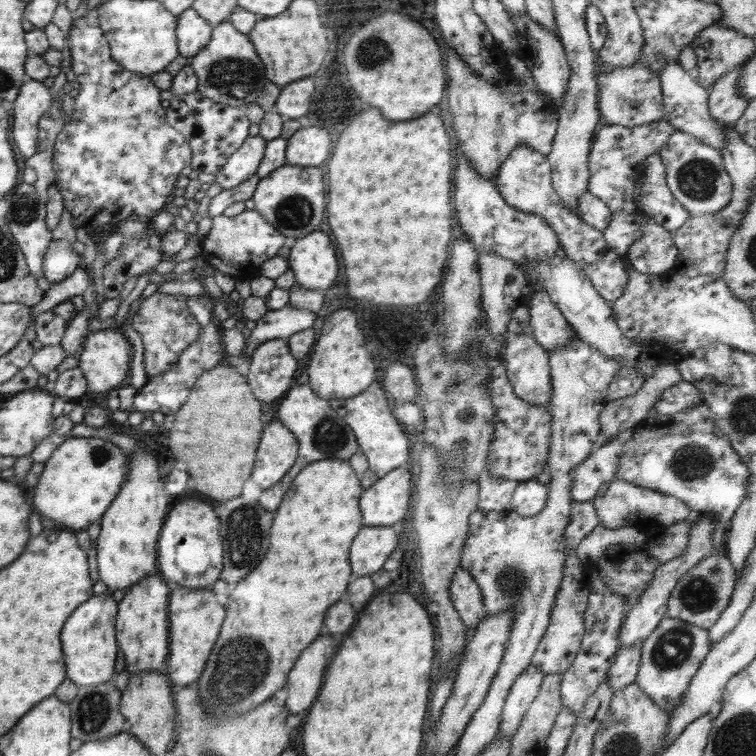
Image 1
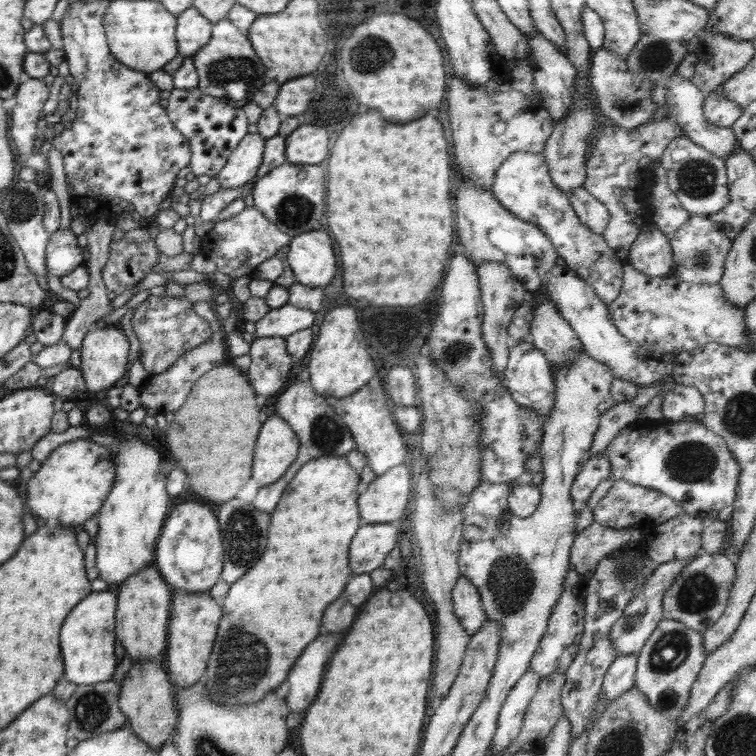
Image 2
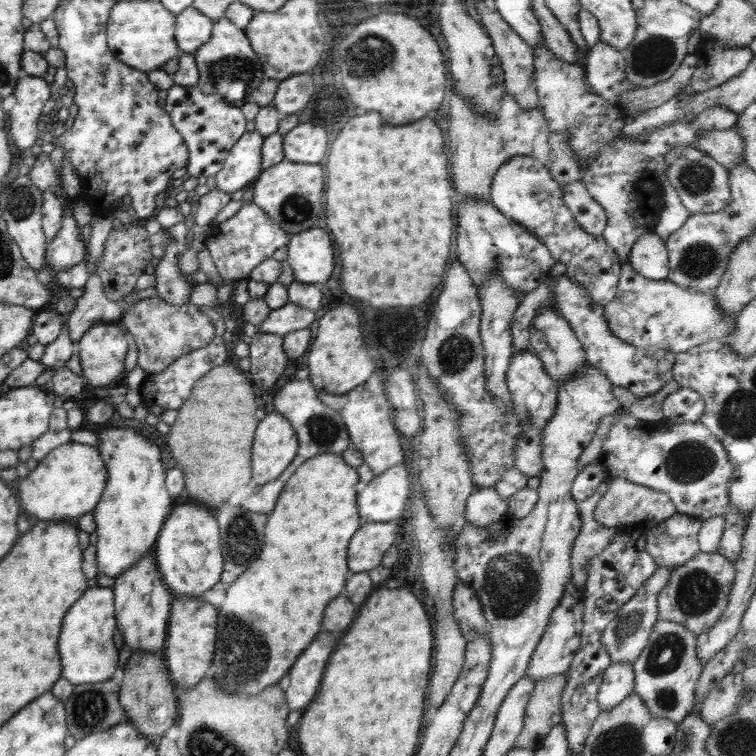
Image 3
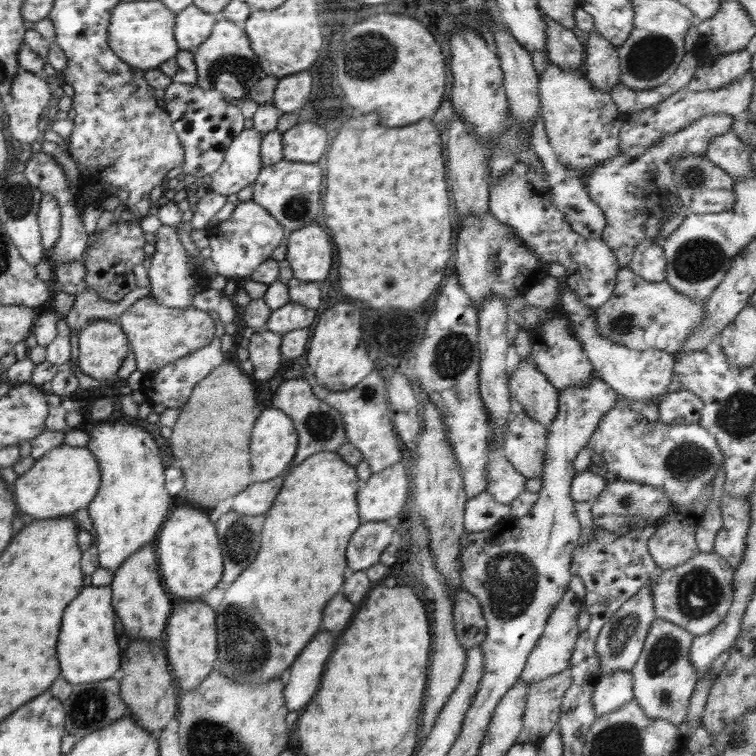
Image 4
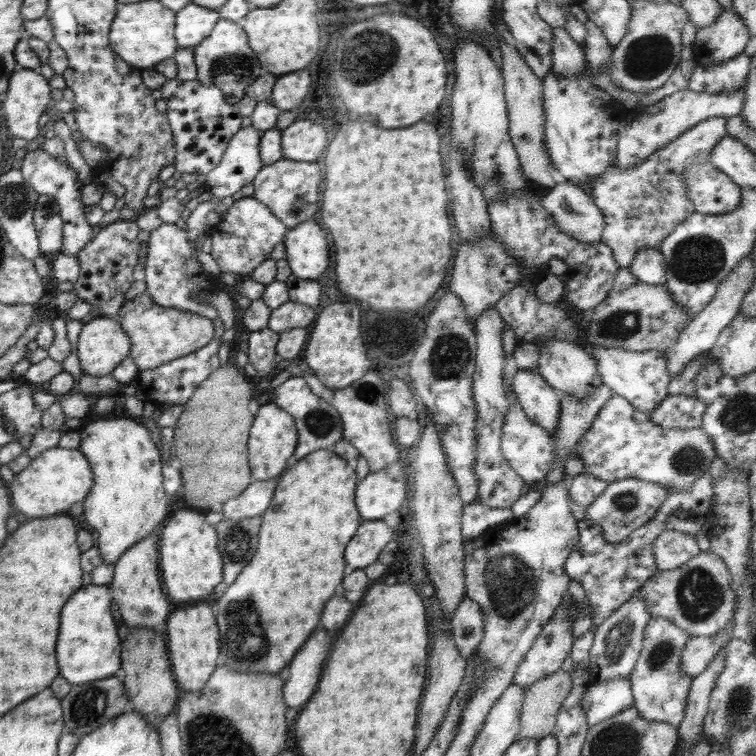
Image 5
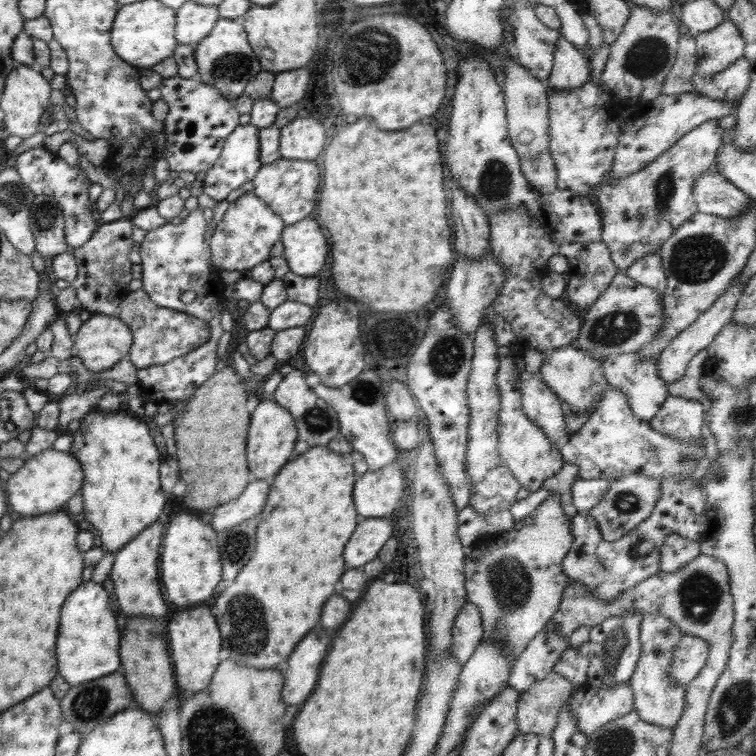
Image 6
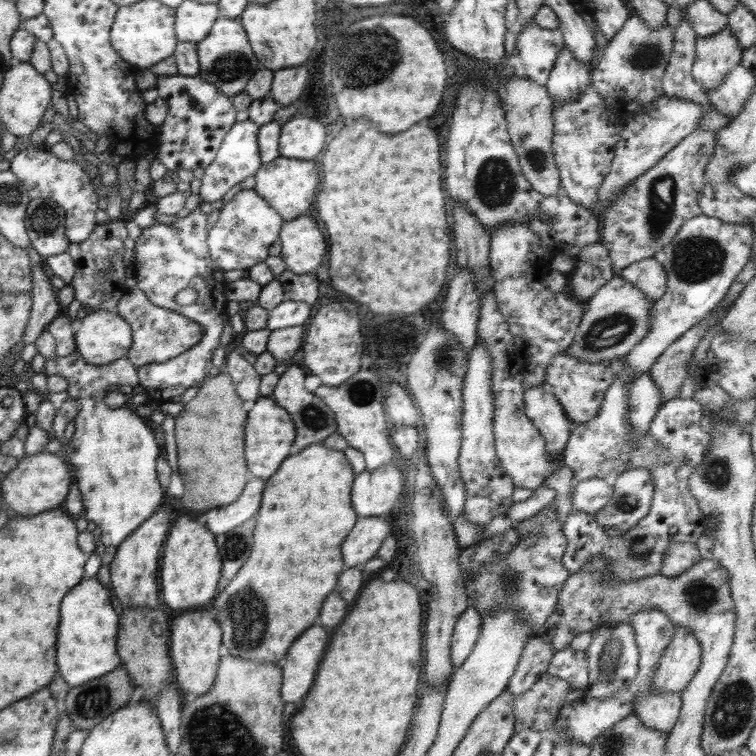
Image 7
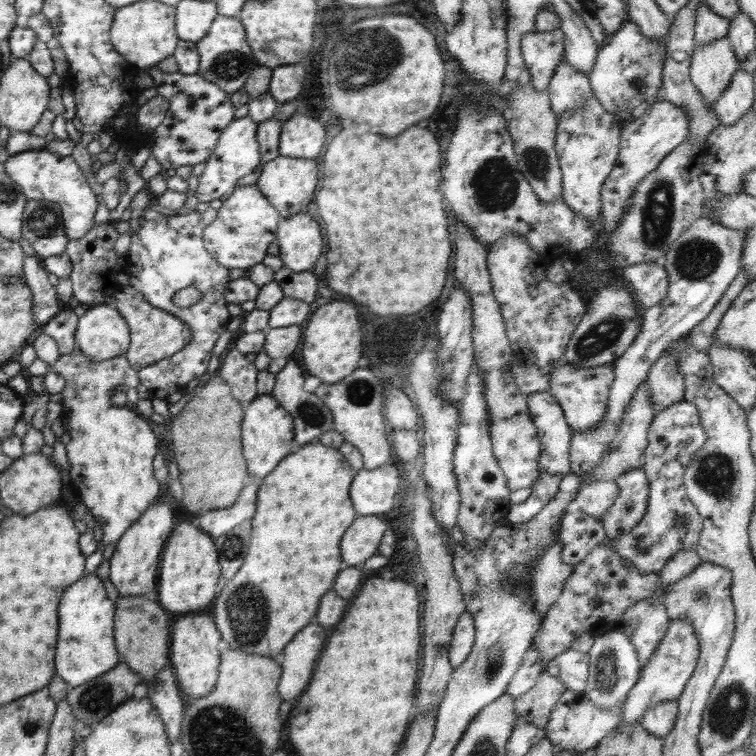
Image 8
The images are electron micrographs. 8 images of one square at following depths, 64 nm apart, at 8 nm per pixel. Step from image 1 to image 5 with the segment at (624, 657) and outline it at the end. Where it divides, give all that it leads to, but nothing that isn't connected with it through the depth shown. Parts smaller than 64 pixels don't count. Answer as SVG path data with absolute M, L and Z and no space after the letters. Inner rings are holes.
M619 676L618 678L609 678L604 682L598 679L596 683L586 689L581 705L585 710L590 727L604 723L609 718L624 712L627 708L633 706L633 692L629 677L624 678L623 676Z

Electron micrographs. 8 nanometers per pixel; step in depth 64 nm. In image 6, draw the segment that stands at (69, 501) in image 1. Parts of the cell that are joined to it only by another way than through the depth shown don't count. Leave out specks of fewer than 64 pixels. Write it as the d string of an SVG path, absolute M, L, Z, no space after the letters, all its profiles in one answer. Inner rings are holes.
M47 449L40 454L26 456L24 466L13 473L3 485L7 503L20 515L32 517L61 511L69 499L81 491L84 485L84 469L80 461L70 452L57 452Z

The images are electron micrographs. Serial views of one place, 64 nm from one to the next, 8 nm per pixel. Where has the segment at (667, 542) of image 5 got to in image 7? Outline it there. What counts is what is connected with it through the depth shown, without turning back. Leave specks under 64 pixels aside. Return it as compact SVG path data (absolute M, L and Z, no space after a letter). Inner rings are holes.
M671 542L664 555L661 573L666 577L676 577L686 572L701 559L694 542Z

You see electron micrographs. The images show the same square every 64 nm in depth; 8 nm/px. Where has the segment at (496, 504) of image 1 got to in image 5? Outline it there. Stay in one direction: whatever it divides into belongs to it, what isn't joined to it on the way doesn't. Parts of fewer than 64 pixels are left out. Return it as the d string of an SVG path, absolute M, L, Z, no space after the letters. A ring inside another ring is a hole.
M476 499L466 505L462 512L461 533L463 538L476 538L484 532L502 524L511 524L513 521L511 509L488 507L478 503Z

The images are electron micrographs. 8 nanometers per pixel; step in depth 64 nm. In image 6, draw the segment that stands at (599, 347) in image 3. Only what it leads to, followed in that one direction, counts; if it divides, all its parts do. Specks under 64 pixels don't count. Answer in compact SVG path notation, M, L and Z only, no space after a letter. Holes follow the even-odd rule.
M637 351L632 353L620 353L607 356L602 362L605 377L608 379L608 386L618 389L627 396L631 411L640 419L649 422L660 410L665 398L668 398L669 390L665 380L659 377L657 356L652 358L639 358Z

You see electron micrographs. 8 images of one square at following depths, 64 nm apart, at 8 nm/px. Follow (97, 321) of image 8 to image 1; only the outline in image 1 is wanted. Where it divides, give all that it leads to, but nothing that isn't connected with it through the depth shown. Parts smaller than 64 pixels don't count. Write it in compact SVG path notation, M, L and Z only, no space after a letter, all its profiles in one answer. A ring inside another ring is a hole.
M103 329L90 333L85 338L83 353L80 354L78 368L84 373L89 392L106 392L116 389L123 381L128 381L128 370L131 369L130 353L132 348L126 334L121 329Z

